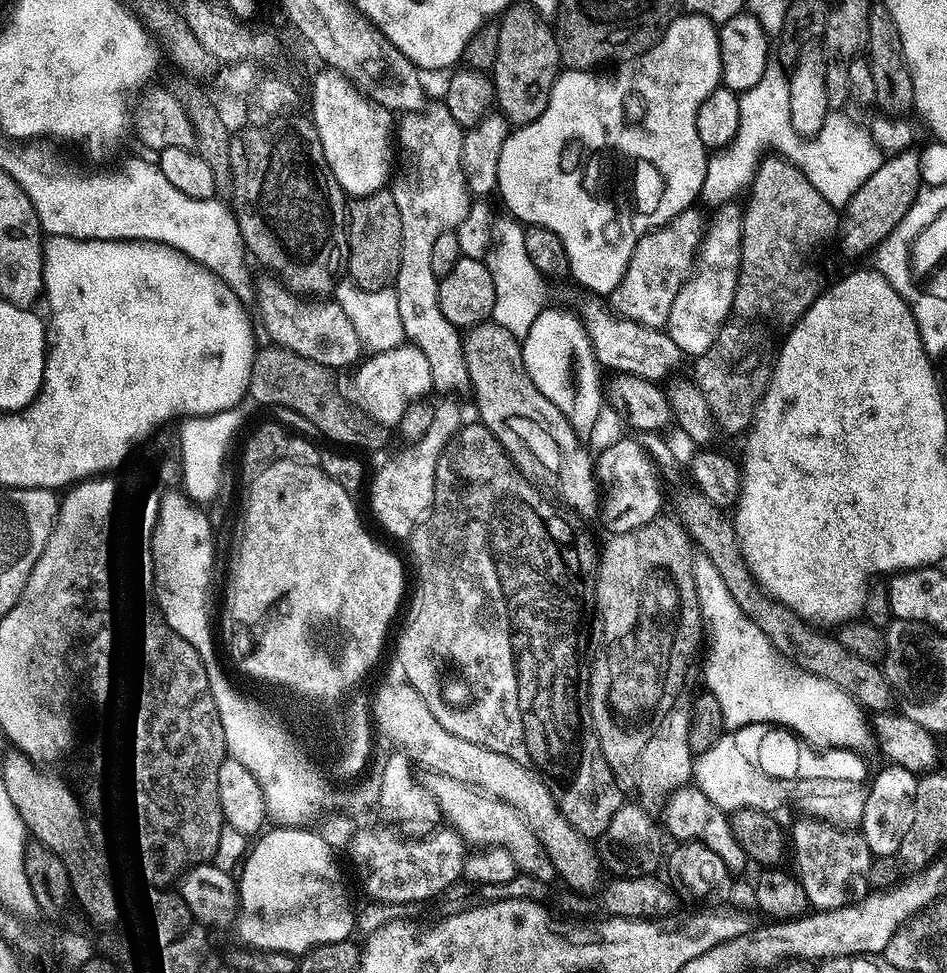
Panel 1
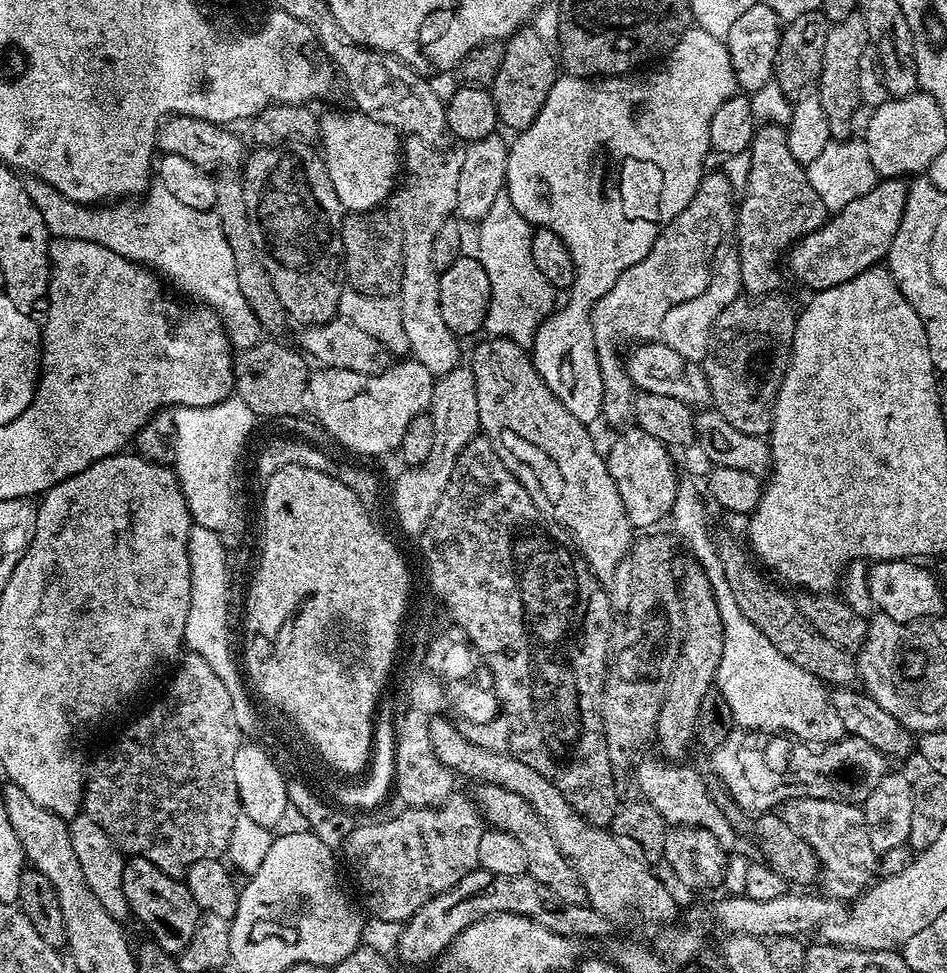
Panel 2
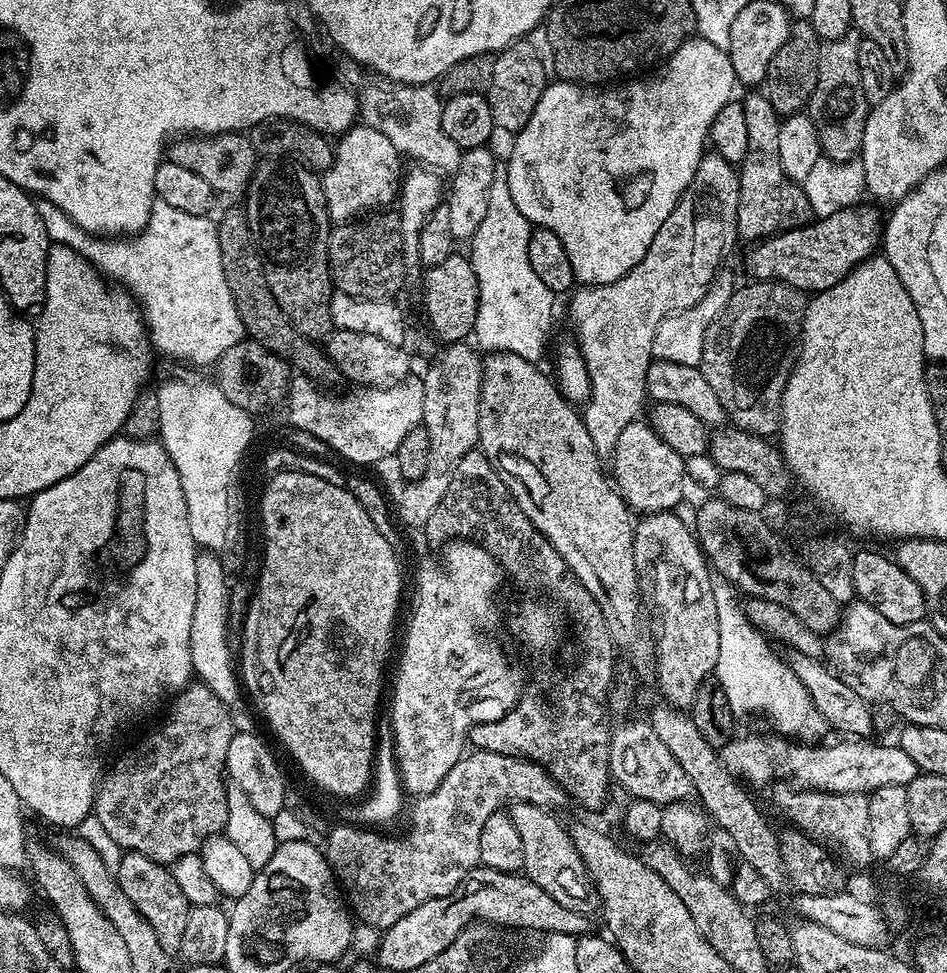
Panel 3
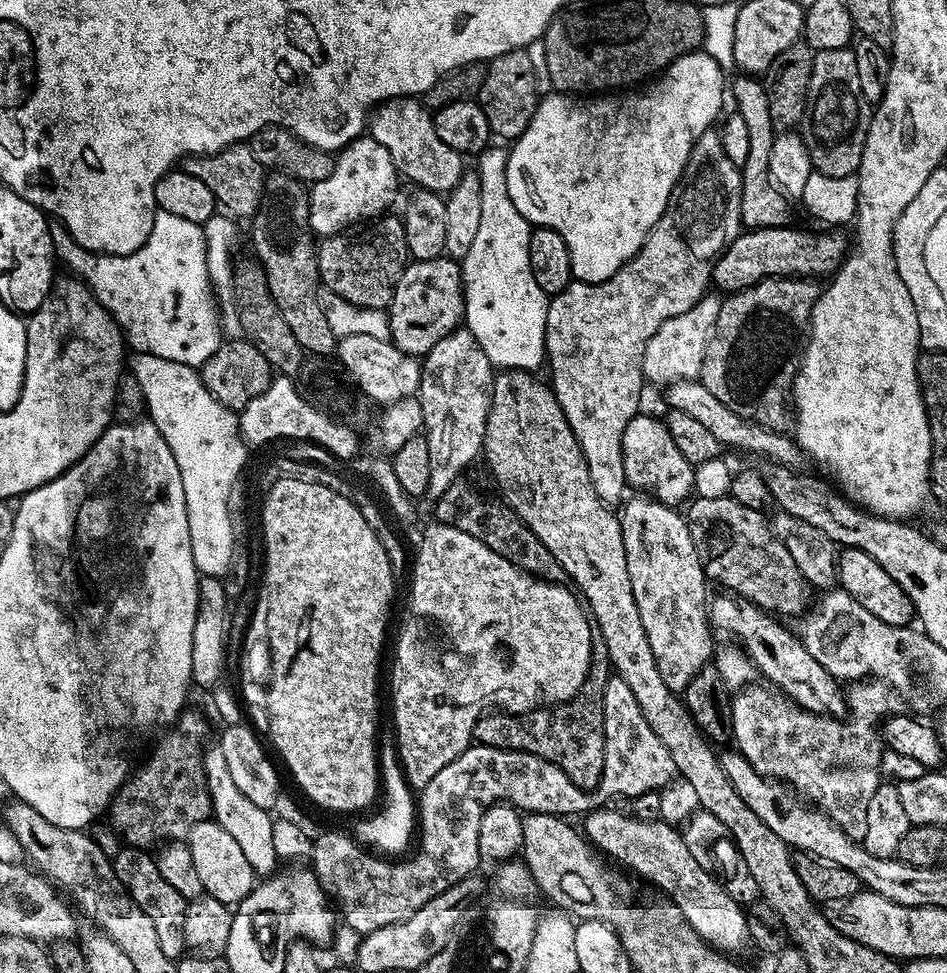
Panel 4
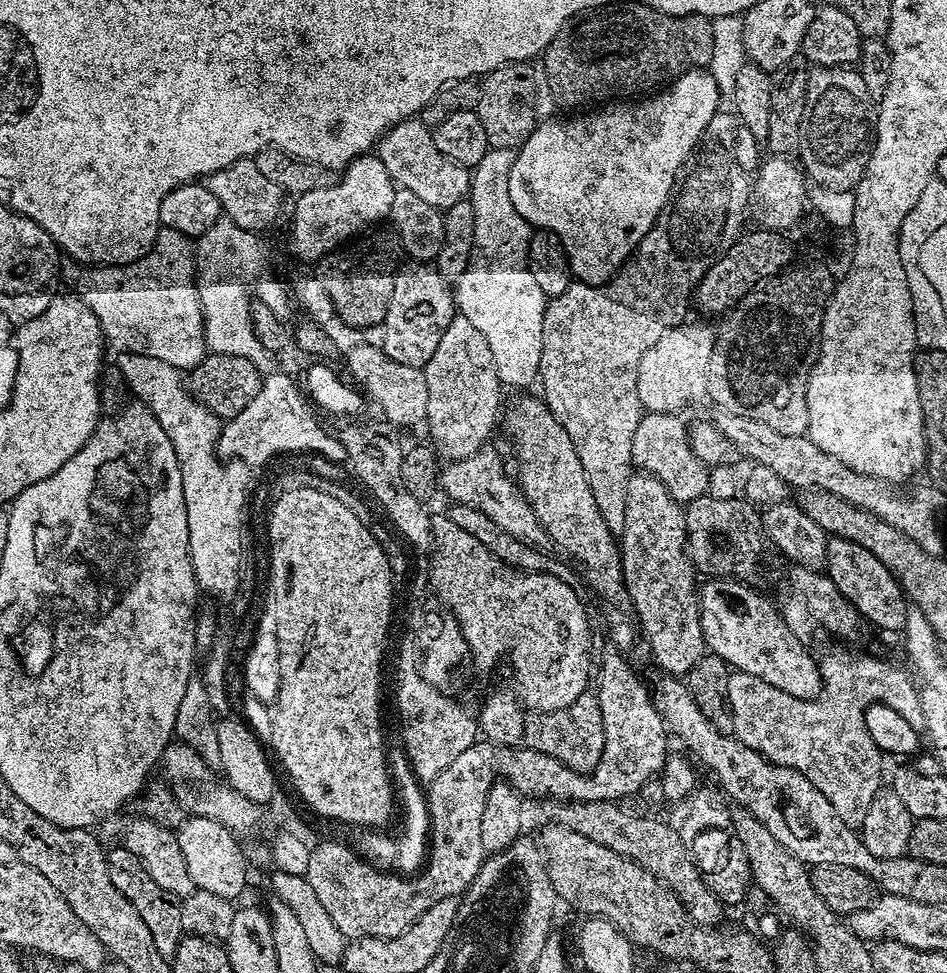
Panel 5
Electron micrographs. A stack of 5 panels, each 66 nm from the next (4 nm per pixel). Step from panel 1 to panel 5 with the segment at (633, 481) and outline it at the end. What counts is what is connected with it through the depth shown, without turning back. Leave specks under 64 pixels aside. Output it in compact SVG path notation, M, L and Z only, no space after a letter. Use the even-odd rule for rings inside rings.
M645 411L638 422L638 430L634 430L632 463L641 473L658 478L677 504L687 506L691 500L707 493L710 472L698 458L694 458L685 421L680 418L670 412Z

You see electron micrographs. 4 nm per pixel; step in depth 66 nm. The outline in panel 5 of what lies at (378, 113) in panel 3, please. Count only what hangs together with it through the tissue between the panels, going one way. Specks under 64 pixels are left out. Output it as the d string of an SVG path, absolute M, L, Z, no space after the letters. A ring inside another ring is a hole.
M419 118L398 122L384 133L378 145L382 166L390 174L392 183L418 194L422 202L441 210L447 210L455 203L462 202L470 192L470 172L467 167L456 164L438 146L434 146L432 129L427 128Z

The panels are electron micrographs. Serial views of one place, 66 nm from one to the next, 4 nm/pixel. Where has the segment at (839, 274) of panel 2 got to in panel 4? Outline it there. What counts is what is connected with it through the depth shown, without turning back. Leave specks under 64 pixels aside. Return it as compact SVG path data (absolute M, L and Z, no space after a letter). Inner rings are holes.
M793 226L783 228L749 228L741 231L739 236L731 237L730 243L720 253L712 266L712 284L720 287L724 294L741 292L744 288L754 286L769 278L825 278L831 277L846 259L850 240L840 230L820 230L824 232L799 232Z

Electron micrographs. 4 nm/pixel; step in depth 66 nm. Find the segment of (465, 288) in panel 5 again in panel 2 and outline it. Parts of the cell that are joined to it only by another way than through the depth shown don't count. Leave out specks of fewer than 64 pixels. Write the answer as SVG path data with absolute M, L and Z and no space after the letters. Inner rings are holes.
M503 190L491 203L486 216L479 220L478 228L480 233L476 236L475 251L490 278L490 306L484 328L490 330L492 336L503 336L515 344L531 345L538 326L554 308L552 284L538 274L538 266L534 266L534 258L530 258L533 225L518 214L518 206L510 202L507 191Z

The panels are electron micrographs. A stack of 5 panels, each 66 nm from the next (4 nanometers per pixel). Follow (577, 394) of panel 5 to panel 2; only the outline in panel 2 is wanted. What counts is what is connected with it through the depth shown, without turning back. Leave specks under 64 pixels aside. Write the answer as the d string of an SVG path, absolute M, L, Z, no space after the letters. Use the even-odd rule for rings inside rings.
M723 170L709 171L700 181L696 196L690 198L686 210L675 216L660 231L658 238L654 238L650 254L623 272L618 282L614 282L614 286L610 286L610 290L606 290L593 306L592 329L604 387L602 416L605 421L608 419L612 424L623 425L623 420L632 416L634 385L622 352L620 356L620 347L633 342L655 341L660 335L662 318L666 318L668 311L706 290L712 255L723 242L724 235L727 232L729 235L736 210L734 193L726 174Z

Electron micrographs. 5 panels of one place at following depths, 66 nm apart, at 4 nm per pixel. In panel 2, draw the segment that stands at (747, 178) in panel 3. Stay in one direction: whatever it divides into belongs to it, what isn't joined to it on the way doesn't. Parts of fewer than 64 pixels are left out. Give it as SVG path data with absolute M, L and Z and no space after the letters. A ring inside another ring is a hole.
M764 122L757 127L752 135L752 145L747 150L750 158L748 181L738 200L738 207L734 217L734 236L736 232L736 248L740 251L738 263L740 266L740 287L747 292L764 292L772 294L777 291L780 284L780 268L776 263L781 263L782 257L788 249L807 232L818 230L824 225L830 213L828 208L818 198L814 186L810 186L805 165L799 164L790 154L788 145L788 129L785 125Z

